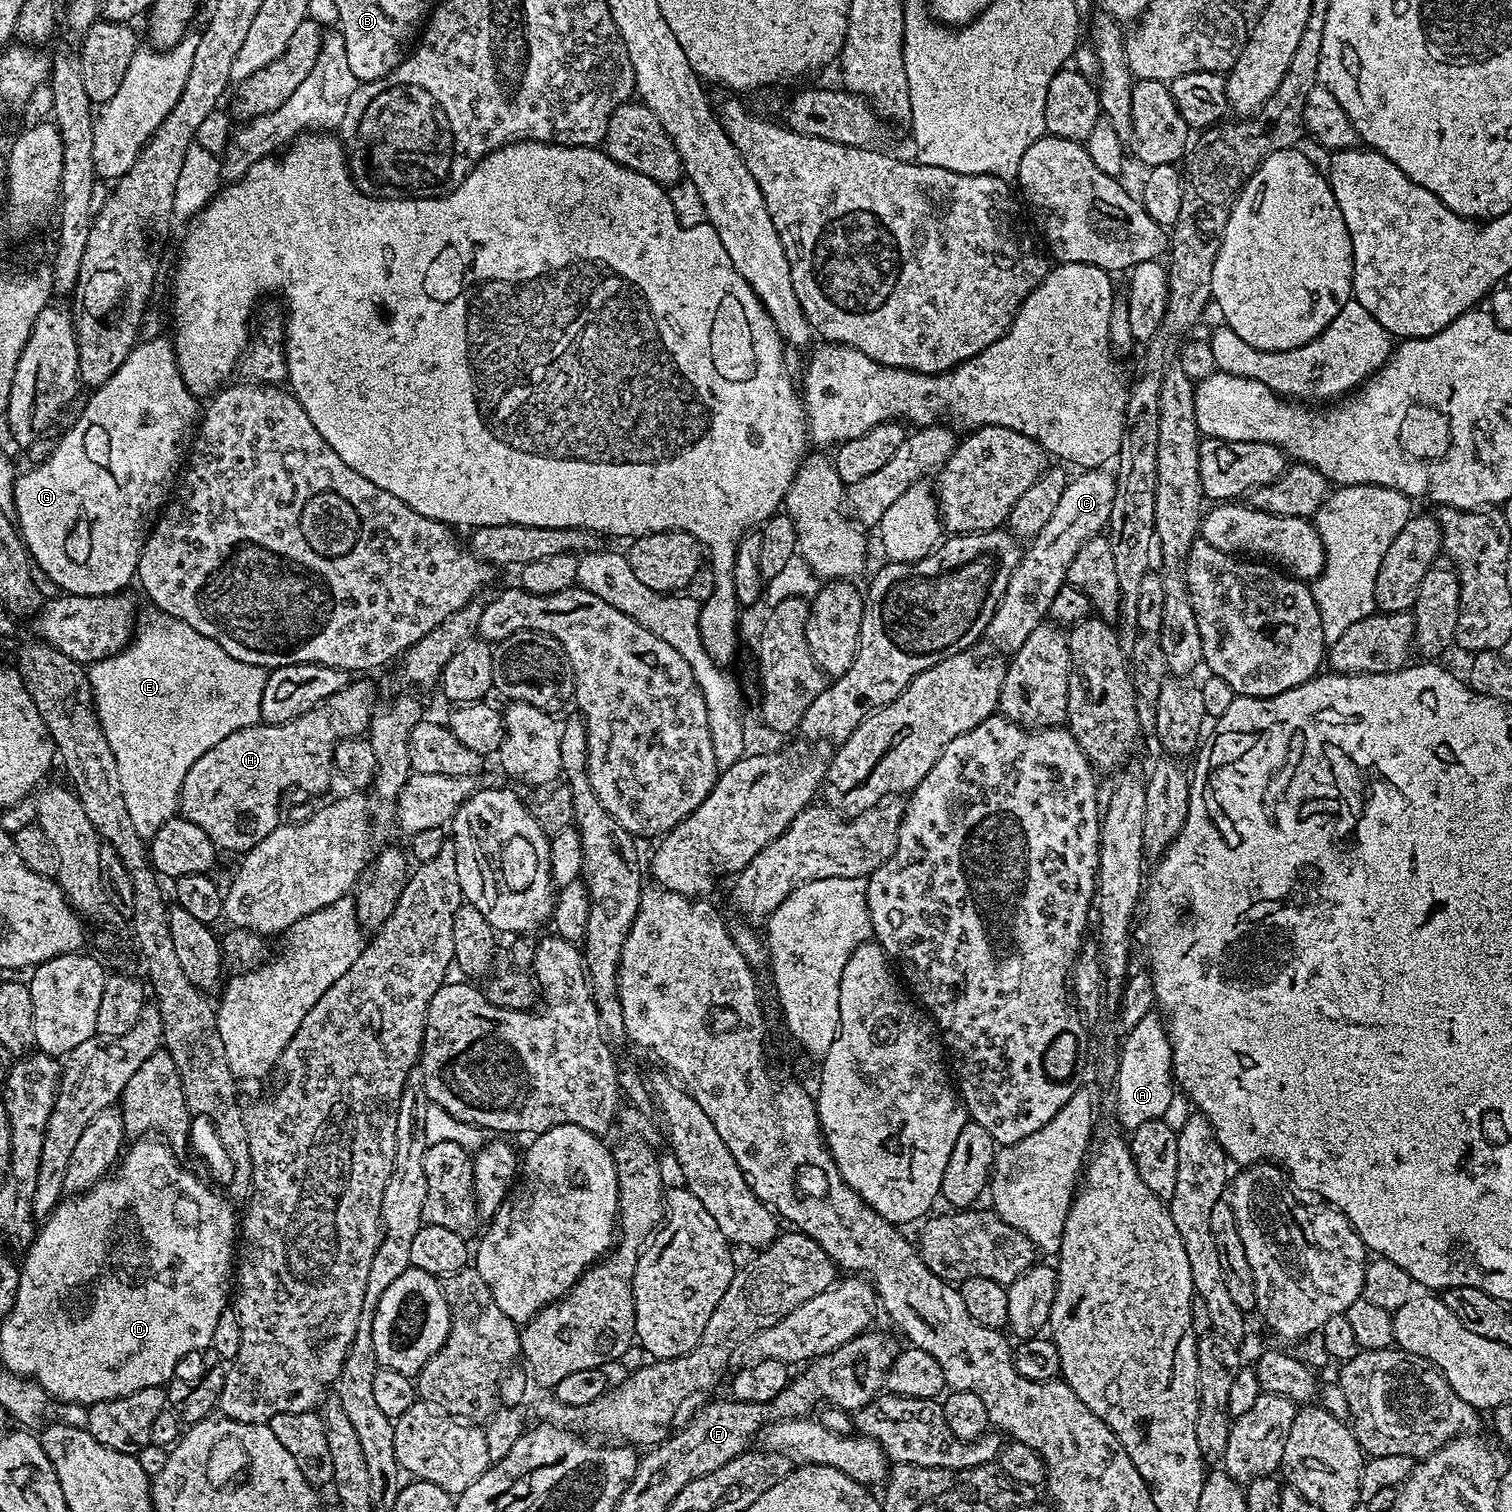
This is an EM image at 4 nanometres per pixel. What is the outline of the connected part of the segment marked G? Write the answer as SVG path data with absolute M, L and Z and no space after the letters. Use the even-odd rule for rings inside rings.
M141 339L131 354L114 370L114 374L104 385L91 393L84 413L72 424L72 429L60 436L56 441L56 449L45 461L29 467L29 472L21 471L13 486L15 519L18 521L18 531L24 547L27 548L31 563L41 568L50 576L51 581L69 596L114 596L125 591L128 583L133 583L136 567L140 561L140 551L146 539L150 525L159 517L162 509L167 505L174 492L174 485L182 472L182 465L191 449L194 433L198 428L197 397L184 384L180 371L176 365L176 349L171 339L144 340Z

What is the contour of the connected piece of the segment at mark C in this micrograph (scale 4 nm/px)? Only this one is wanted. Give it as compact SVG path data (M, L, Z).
M1084 470L1076 475L1080 476L1073 475L1062 490L1062 498L1058 498L1058 506L1050 522L1046 522L1046 526L1042 526L1039 534L1032 537L1023 549L1020 564L1010 578L1010 586L1006 586L1006 594L1002 594L998 610L994 610L994 618L990 618L986 640L996 647L993 649L997 653L1017 652L1022 642L1030 638L1030 630L1047 617L1054 594L1065 587L1066 570L1070 562L1074 562L1074 554L1078 554L1086 541L1107 529L1116 489L1113 473L1108 470Z

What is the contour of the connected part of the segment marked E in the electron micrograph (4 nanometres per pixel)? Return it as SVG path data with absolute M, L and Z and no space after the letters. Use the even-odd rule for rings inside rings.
M159 610L151 614L153 616L145 624L143 621L139 625L138 635L127 648L122 649L116 656L107 656L104 660L96 661L87 669L88 681L92 687L92 702L96 706L96 717L100 719L100 725L106 734L106 742L110 742L114 762L118 762L118 778L122 782L122 794L126 798L126 814L130 814L130 819L134 821L134 830L138 830L138 834L145 838L152 837L165 822L177 815L182 782L190 766L194 766L194 762L198 762L198 758L202 758L206 750L218 746L218 742L222 742L222 738L228 737L229 734L234 734L234 730L242 730L252 724L261 723L262 690L266 690L268 681L268 672L265 669L250 662L238 662L238 658L230 658L230 654L226 654L226 650L222 650L218 642L198 634L198 630L194 630L186 622L166 616Z

